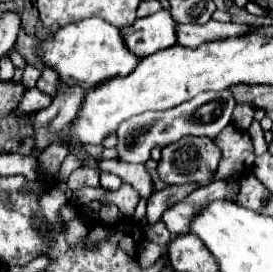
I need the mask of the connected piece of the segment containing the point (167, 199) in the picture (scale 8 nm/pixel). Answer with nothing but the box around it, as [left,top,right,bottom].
[146,183,198,225]

